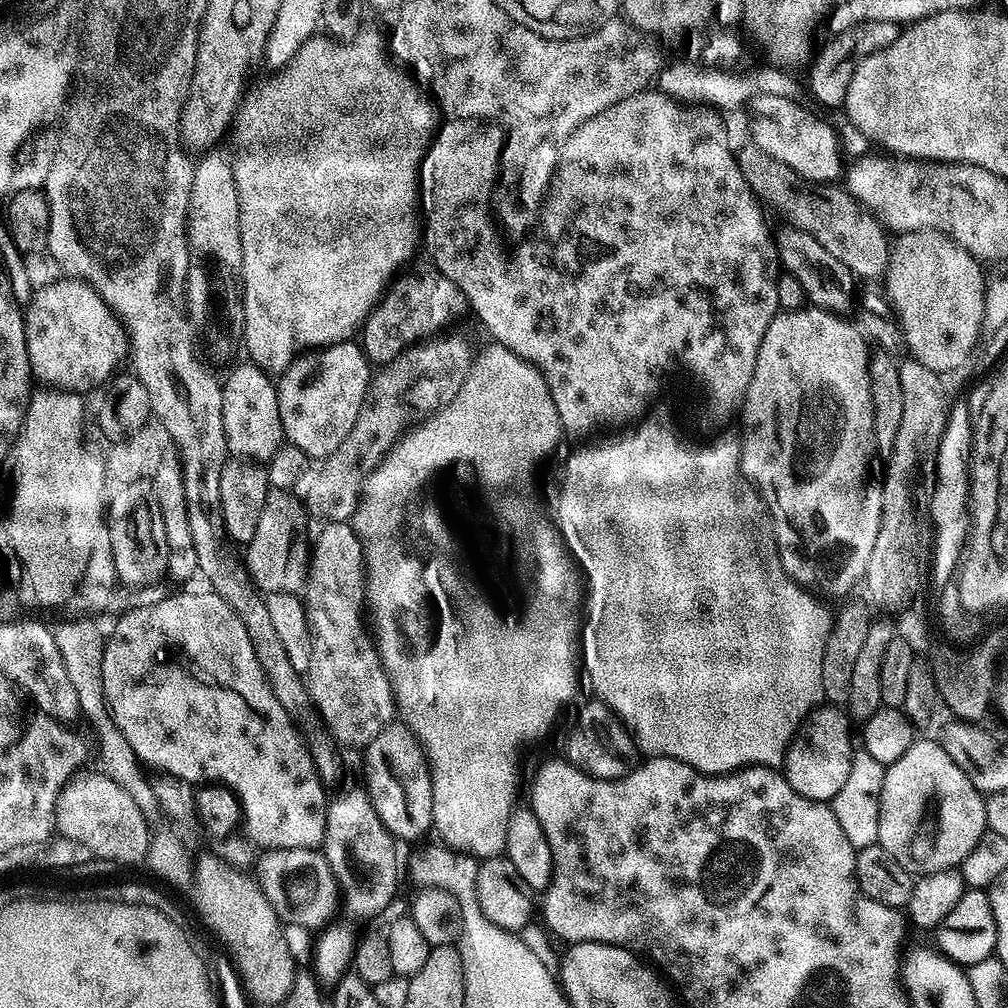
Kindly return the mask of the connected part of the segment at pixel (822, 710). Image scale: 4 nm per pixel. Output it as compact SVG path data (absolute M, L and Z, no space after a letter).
M820 706L804 721L782 765L782 774L802 794L811 800L831 802L838 790L845 785L850 775L851 760L854 753L852 732L848 729L850 720L839 707Z

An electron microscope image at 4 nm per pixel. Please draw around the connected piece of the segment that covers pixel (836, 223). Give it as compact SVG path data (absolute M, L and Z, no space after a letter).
M757 151L755 155L752 168L744 168L744 177L761 205L769 209L772 207L784 219L781 221L798 230L806 230L810 238L822 242L833 258L838 258L842 266L852 271L853 277L872 280L875 276L883 277L887 273L889 233L879 218L869 208L863 207L850 191L836 188L840 186L835 183L813 184L811 180L790 170L786 162L778 162L778 158L770 158L770 154L762 151Z

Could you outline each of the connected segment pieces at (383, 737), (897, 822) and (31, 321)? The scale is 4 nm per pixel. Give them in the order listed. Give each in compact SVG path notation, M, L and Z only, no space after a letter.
M403 722L387 724L363 749L364 780L368 797L372 799L378 818L382 818L388 831L397 841L416 840L427 828L433 827L432 771L428 769L428 755L420 739Z
M913 739L910 750L906 750L906 754L898 758L898 762L887 765L879 799L879 845L886 850L886 854L890 854L890 858L894 858L894 862L898 862L898 866L917 877L947 868L959 868L970 854L970 850L978 846L988 827L985 797L972 785L970 778L962 774L950 754L946 754L939 739Z
M59 279L45 288L37 287L24 312L30 366L37 373L47 368L52 372L76 372L76 384L66 381L63 391L88 394L99 384L107 385L115 368L129 359L130 337L120 317L85 280Z

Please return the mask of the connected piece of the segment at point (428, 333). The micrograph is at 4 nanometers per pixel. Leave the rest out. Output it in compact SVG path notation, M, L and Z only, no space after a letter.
M428 270L425 276L404 276L391 281L379 304L373 308L362 329L364 355L373 365L385 366L404 349L439 333L460 311L465 311L464 295L450 278Z

